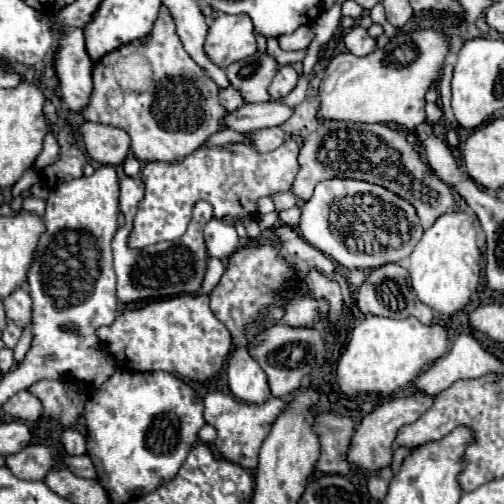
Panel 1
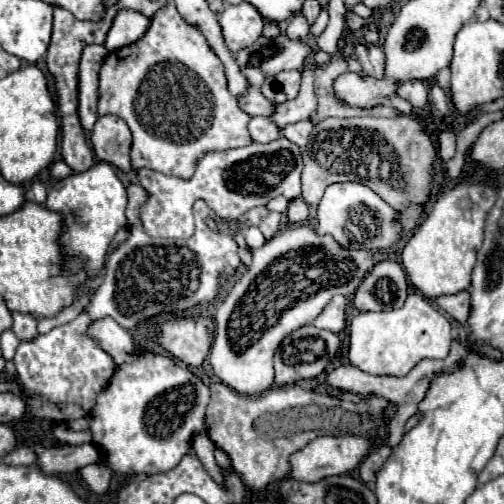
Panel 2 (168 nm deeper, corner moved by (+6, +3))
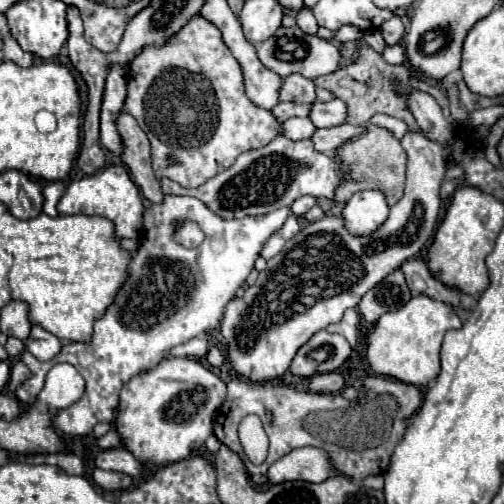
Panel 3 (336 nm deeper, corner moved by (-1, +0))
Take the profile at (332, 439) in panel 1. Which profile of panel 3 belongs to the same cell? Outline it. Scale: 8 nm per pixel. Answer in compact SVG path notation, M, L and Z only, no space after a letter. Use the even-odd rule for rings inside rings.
M367 374L367 394L363 390L359 394L361 396L357 396L357 400L345 400L341 394L267 394L267 384L255 384L249 380L235 378L227 384L227 398L219 412L223 416L223 424L215 430L215 436L227 448L239 454L239 458L247 466L251 480L257 486L267 484L265 472L275 460L301 446L315 446L325 450L329 454L331 464L339 472L351 476L355 482L361 482L371 474L383 474L387 470L393 448L403 438L409 418L421 406L423 394L417 386L371 374ZM267 410L271 412L271 416L265 414ZM247 414L257 414L259 418L267 420L271 448L267 460L261 466L249 462L237 438L237 426ZM311 414L315 416L313 424L307 424L307 416Z

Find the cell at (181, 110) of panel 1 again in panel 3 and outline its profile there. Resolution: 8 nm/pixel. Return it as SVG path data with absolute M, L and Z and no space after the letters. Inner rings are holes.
M195 16L189 20L189 24L175 36L171 36L171 40L165 44L165 46L151 46L151 48L145 48L135 60L133 64L127 68L127 100L125 100L125 106L123 106L125 112L133 114L141 126L141 130L149 136L151 140L151 158L153 158L153 170L155 170L155 176L161 180L161 178L171 178L175 180L177 184L185 186L185 188L197 188L201 184L205 184L209 178L213 178L215 174L227 170L239 154L247 152L247 150L255 150L255 148L263 148L267 146L279 132L279 122L275 120L275 116L269 112L269 110L263 110L259 106L255 106L247 94L245 94L245 88L243 88L243 72L241 72L241 66L239 62L235 60L235 56L231 54L231 50L225 46L223 42L223 36L219 32L217 26L213 26L209 20L205 20L203 16ZM169 158L175 158L177 164L169 164Z

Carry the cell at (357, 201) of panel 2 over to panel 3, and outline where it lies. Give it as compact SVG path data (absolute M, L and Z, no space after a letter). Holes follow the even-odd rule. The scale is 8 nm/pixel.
M377 190L355 192L343 210L347 230L355 236L367 236L375 232L379 224L387 220L387 216L389 216L387 200Z

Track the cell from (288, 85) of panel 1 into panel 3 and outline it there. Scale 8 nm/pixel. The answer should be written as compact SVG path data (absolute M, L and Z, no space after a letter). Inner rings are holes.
M291 74L283 80L283 88L281 88L281 100L289 100L289 102L315 102L315 84L309 78L303 78L301 74Z

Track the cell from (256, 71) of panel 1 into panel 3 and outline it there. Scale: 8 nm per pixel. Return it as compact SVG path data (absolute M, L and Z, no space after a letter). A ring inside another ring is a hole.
M299 26L289 28L289 40L285 36L271 36L267 38L263 44L257 46L257 54L259 60L275 70L279 76L289 76L289 74L301 74L305 78L315 80L317 76L325 76L325 74L333 74L335 70L339 70L339 62L341 62L341 54L339 48L333 42L321 40L317 36L311 34L303 34L303 30L299 30Z

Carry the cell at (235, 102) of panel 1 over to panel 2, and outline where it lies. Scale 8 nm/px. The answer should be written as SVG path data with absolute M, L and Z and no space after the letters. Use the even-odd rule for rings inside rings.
M248 87L248 95L240 95L238 97L240 109L248 111L248 115L270 115L274 111L274 105L256 89L256 87Z

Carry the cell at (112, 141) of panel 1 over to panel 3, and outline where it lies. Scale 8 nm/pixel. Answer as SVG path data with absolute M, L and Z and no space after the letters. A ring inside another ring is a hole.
M123 112L117 118L117 128L123 138L123 162L129 166L135 184L141 188L143 196L159 204L163 202L163 192L161 192L161 182L155 178L153 168L151 168L151 146L135 118L127 112Z

